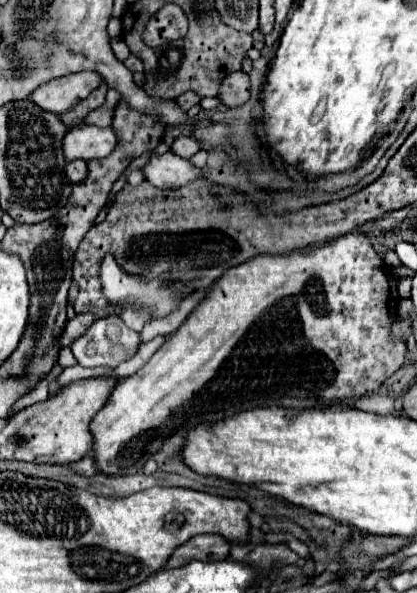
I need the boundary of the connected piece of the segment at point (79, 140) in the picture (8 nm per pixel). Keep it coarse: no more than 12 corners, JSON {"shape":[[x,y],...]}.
{"shape":[[111,127],[69,129],[67,161],[103,159],[115,149]]}

